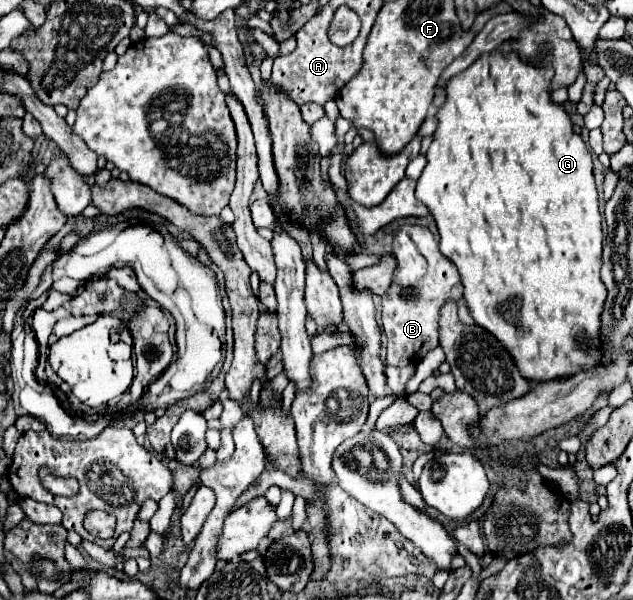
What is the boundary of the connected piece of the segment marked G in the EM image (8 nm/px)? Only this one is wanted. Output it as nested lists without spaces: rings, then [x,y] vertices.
[[[495,49],[491,53],[485,53],[477,57],[477,61],[467,67],[465,71],[453,75],[445,83],[445,103],[437,109],[437,131],[433,133],[433,145],[427,151],[427,165],[417,179],[415,197],[431,211],[437,229],[439,229],[439,249],[445,257],[449,257],[455,267],[459,269],[461,281],[463,281],[463,299],[475,319],[477,325],[485,327],[489,333],[493,333],[505,347],[509,347],[509,353],[513,359],[517,359],[517,367],[521,367],[521,375],[527,375],[527,379],[533,379],[533,383],[557,379],[557,377],[569,377],[575,375],[575,371],[587,371],[595,367],[597,363],[607,361],[599,349],[599,315],[605,301],[605,287],[599,279],[601,271],[601,243],[603,243],[603,231],[601,231],[601,215],[597,209],[597,189],[593,181],[593,159],[591,153],[581,139],[581,135],[573,133],[571,117],[563,103],[551,101],[551,79],[555,71],[547,67],[535,67],[527,61],[521,61],[515,51],[503,53],[501,49]]]

